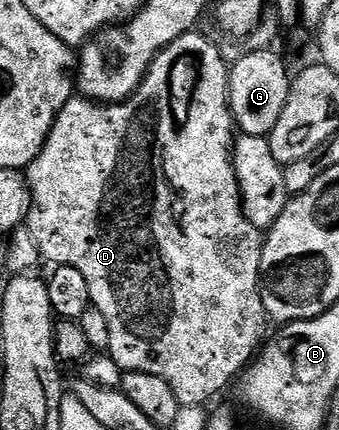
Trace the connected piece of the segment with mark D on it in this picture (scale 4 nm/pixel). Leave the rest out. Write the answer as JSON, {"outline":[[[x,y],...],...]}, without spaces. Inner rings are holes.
{"outline":[[[197,30],[184,32],[175,38],[175,42],[168,44],[151,62],[137,91],[132,92],[126,100],[103,104],[96,100],[86,100],[80,94],[70,96],[63,110],[59,110],[43,150],[23,172],[25,182],[29,185],[27,226],[31,230],[31,238],[35,238],[35,246],[39,246],[42,261],[49,263],[50,260],[53,266],[75,266],[75,270],[87,278],[92,307],[98,308],[106,316],[107,326],[111,326],[107,355],[118,364],[122,373],[142,372],[163,378],[167,386],[175,390],[175,398],[183,406],[205,404],[212,396],[219,395],[232,380],[234,383],[267,336],[267,317],[259,291],[263,232],[248,220],[241,208],[237,175],[233,169],[235,125],[229,109],[230,65],[227,60],[225,64],[220,50],[199,33]]]}

